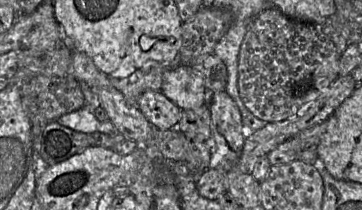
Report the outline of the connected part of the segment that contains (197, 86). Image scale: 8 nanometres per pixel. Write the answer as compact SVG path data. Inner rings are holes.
M180 64L165 71L161 92L182 110L209 106L214 93L205 87L201 73L191 66Z

